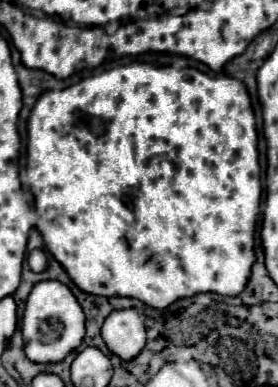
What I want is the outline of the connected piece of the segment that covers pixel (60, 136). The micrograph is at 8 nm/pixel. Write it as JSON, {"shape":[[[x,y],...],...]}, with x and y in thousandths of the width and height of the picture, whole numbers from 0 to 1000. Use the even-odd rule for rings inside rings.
{"shape":[[[457,160],[457,165],[435,165],[435,171],[414,171],[399,181],[378,181],[363,191],[342,191],[342,196],[320,196],[320,202],[299,202],[291,212],[263,217],[263,222],[241,222],[227,233],[169,233],[140,248],[140,258],[126,264],[104,305],[97,305],[97,406],[94,424],[83,432],[79,447],[86,452],[90,483],[104,488],[104,496],[119,501],[119,517],[126,517],[126,548],[133,548],[133,594],[147,599],[155,610],[155,625],[176,646],[176,656],[234,693],[234,703],[248,708],[248,718],[263,724],[263,734],[277,744],[291,744],[299,755],[313,760],[342,760],[342,765],[457,765],[457,770],[486,770],[500,780],[514,780],[522,791],[536,796],[601,796],[615,791],[629,775],[644,770],[680,770],[680,765],[701,765],[701,760],[723,760],[723,755],[773,755],[773,760],[795,760],[795,765],[853,765],[874,755],[874,739],[888,734],[888,718],[903,713],[903,687],[917,677],[917,594],[924,594],[924,568],[932,568],[932,527],[939,527],[939,434],[932,434],[932,388],[924,388],[924,315],[917,315],[917,289],[910,289],[910,274],[903,274],[903,253],[896,253],[896,238],[881,227],[881,217],[853,202],[831,202],[831,196],[745,196],[741,189],[716,186],[701,176],[637,176],[637,171],[565,171],[565,165],[536,165],[536,160]],[[291,300],[335,300],[342,305],[363,305],[378,320],[385,320],[385,336],[371,346],[345,349],[317,328],[306,328],[284,315]],[[442,506],[464,506],[471,512],[471,532],[464,537],[457,527],[442,527]]]}

